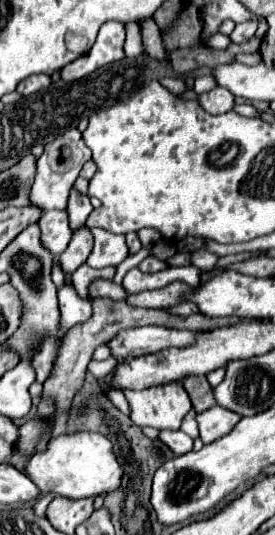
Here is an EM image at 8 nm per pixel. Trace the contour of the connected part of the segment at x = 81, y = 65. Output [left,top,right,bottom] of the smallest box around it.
[61,22,125,82]

